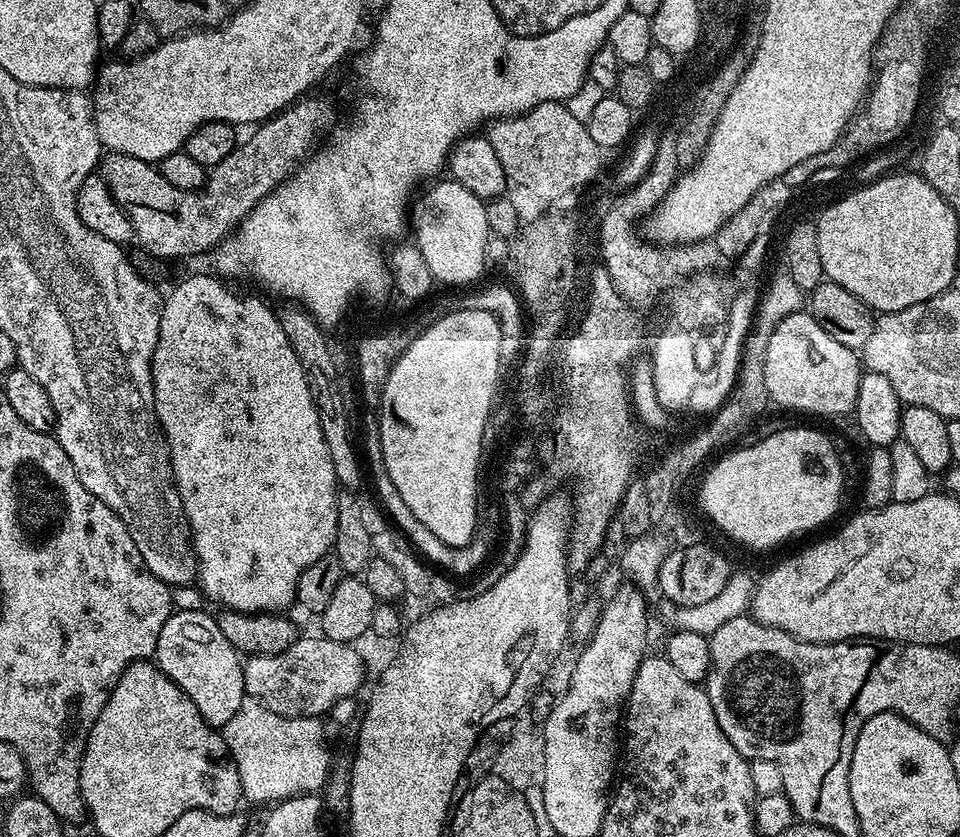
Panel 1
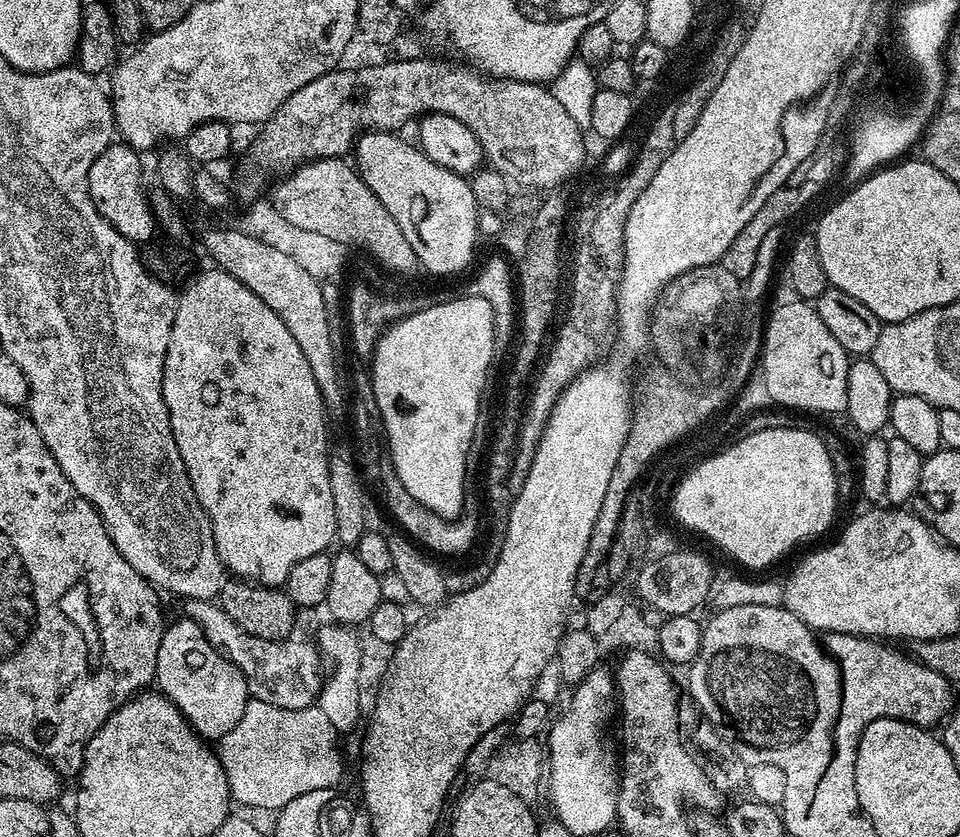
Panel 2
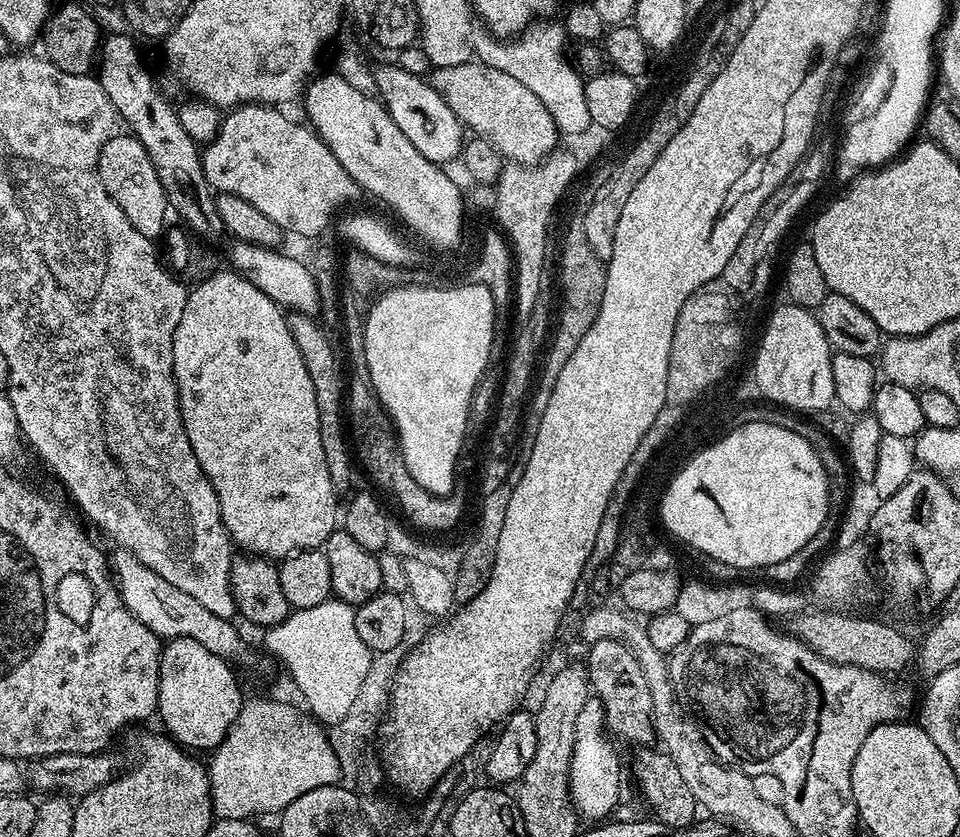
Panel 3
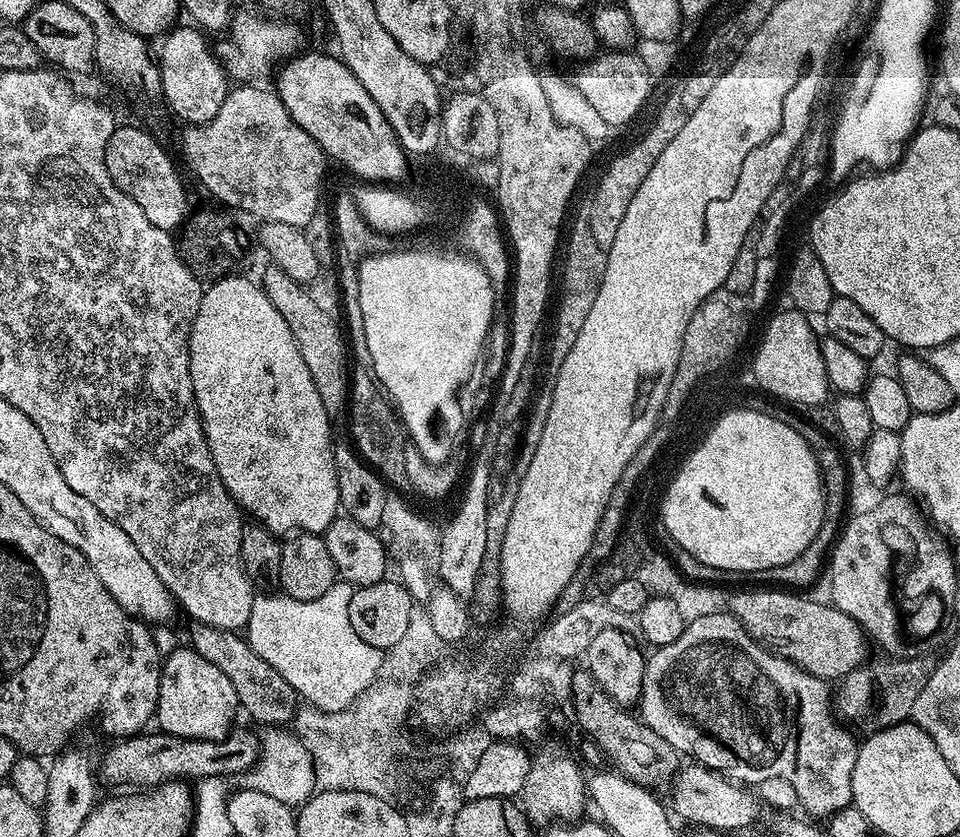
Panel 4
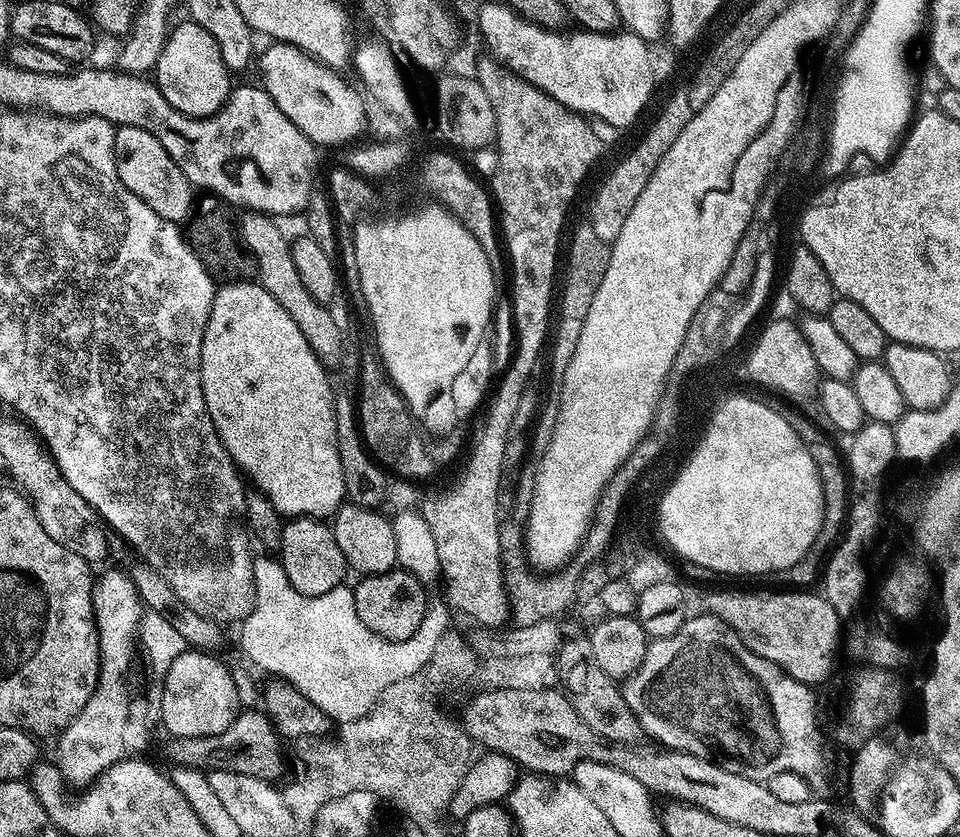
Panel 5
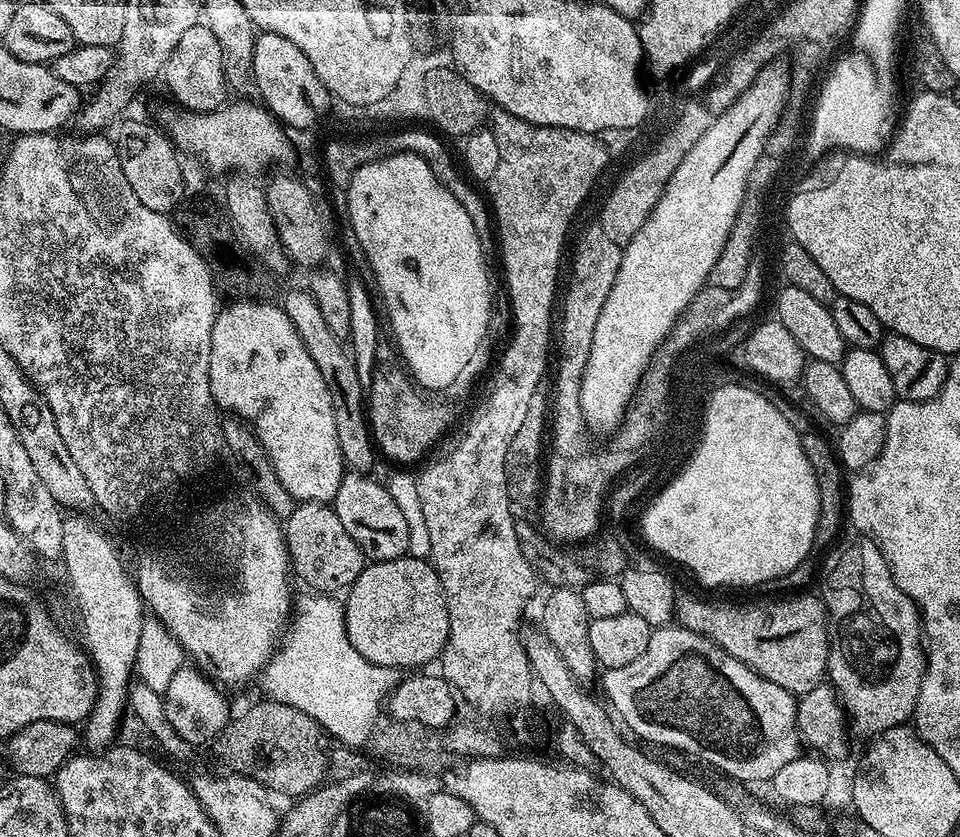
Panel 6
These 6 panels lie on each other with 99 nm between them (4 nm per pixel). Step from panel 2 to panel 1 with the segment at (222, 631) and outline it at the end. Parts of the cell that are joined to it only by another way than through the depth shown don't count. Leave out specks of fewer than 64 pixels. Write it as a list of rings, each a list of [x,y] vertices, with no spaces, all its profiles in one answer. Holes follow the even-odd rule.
[[[322,634],[316,636],[301,635],[282,654],[266,654],[250,656],[243,661],[244,690],[251,699],[257,700],[262,706],[274,710],[274,714],[283,716],[315,716],[317,718],[331,713],[332,708],[342,699],[355,697],[360,683],[364,680],[364,660],[355,652],[352,644],[334,642]]]

